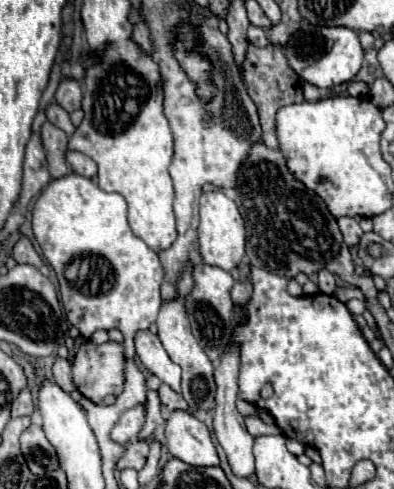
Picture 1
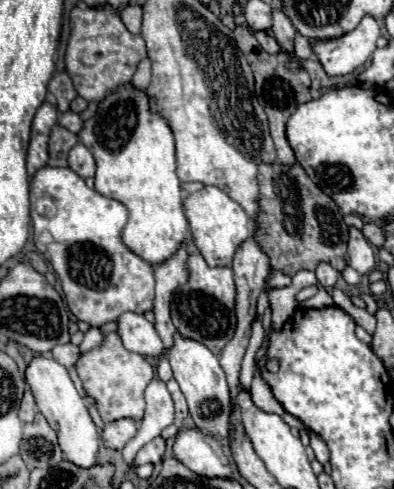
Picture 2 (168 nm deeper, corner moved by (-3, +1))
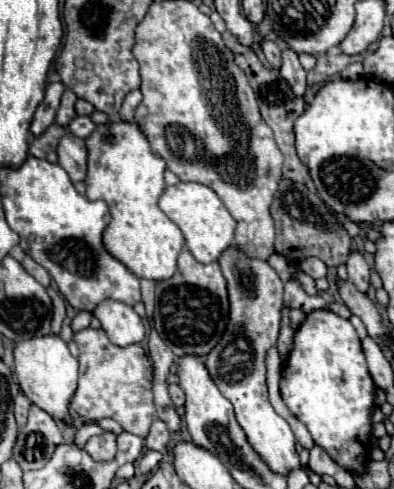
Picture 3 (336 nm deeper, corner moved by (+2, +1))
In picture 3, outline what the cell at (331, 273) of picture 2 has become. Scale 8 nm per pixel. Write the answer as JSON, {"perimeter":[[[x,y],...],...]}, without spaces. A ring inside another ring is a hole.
{"perimeter":[[[307,257],[307,259],[303,259],[303,261],[299,263],[299,269],[301,269],[303,273],[307,273],[309,277],[313,277],[313,279],[321,279],[321,277],[325,277],[325,273],[327,273],[325,263],[323,263],[321,259],[317,259],[317,257]]]}

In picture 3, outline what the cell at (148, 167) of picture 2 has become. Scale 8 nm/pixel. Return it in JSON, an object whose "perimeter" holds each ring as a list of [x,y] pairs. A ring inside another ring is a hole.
{"perimeter":[[[125,121],[97,125],[97,129],[87,137],[87,149],[87,199],[101,199],[111,211],[111,221],[103,231],[105,249],[139,279],[169,279],[177,271],[177,257],[185,239],[181,229],[157,205],[159,195],[165,189],[163,159],[151,153],[147,137],[139,131],[137,123]]]}

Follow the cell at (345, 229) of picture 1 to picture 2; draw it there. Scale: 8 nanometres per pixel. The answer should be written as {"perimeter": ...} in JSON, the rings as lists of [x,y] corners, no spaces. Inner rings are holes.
{"perimeter":[[[350,227],[350,239],[348,239],[348,265],[354,267],[360,275],[366,275],[374,269],[376,265],[376,257],[374,251],[370,247],[370,243],[366,241],[366,237],[362,235],[360,229]]]}

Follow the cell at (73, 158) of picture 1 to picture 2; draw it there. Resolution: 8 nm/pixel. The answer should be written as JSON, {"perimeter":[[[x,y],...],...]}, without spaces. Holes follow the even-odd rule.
{"perimeter":[[[78,143],[76,147],[72,147],[70,155],[68,155],[68,165],[72,171],[76,171],[80,177],[94,177],[96,173],[96,163],[94,157],[90,153],[90,149],[86,149],[82,143]]]}

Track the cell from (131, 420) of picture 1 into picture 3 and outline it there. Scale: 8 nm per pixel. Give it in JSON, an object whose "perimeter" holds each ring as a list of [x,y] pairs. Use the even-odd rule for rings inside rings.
{"perimeter":[[[103,433],[103,435],[95,435],[85,443],[85,451],[95,459],[95,461],[111,461],[117,453],[117,435],[115,433]]]}

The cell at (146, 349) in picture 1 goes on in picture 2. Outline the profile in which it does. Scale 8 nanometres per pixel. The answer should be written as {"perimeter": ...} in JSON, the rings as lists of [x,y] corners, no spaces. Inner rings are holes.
{"perimeter":[[[124,313],[118,319],[118,333],[122,337],[122,343],[128,351],[134,351],[138,355],[148,357],[162,357],[166,353],[160,335],[156,333],[154,325],[146,321],[144,315],[136,313]]]}

